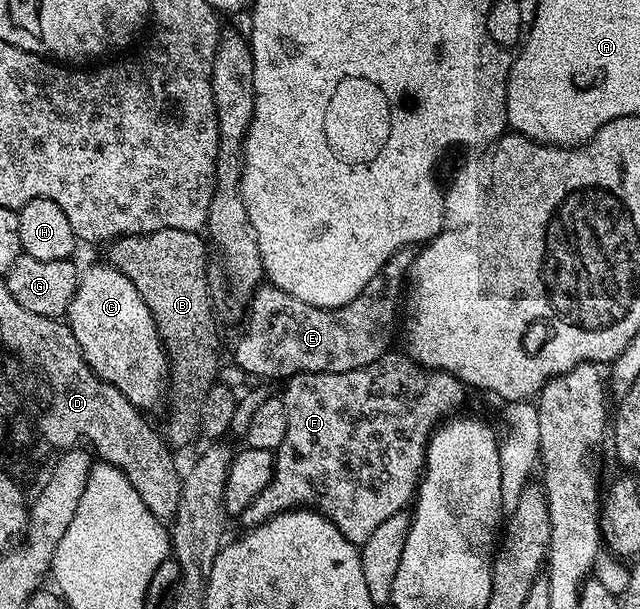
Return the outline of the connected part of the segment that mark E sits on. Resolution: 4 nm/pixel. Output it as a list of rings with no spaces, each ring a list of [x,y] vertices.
[[[403,246],[350,304],[333,310],[306,304],[271,284],[257,286],[246,311],[244,331],[237,336],[232,350],[237,364],[246,373],[257,374],[260,380],[287,380],[293,374],[314,372],[350,372],[374,364],[393,349],[392,337],[398,334],[408,269],[416,255],[412,246]]]

